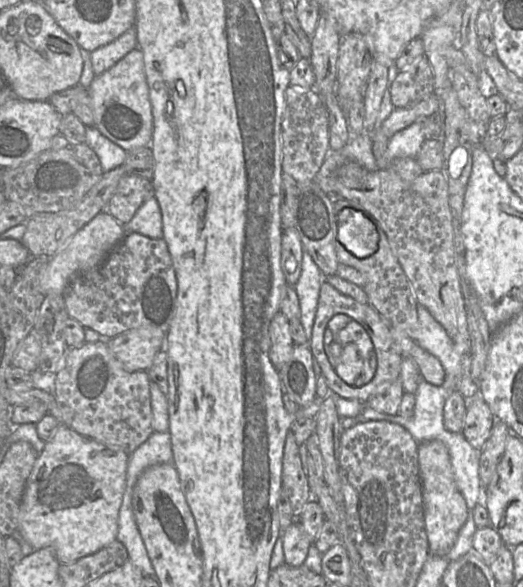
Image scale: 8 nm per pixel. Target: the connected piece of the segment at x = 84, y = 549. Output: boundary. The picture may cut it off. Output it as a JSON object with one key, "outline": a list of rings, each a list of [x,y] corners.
{"outline":[[[60,424],[26,481],[17,530],[34,550],[52,548],[60,564],[74,563],[110,545],[117,538],[129,455]]]}

